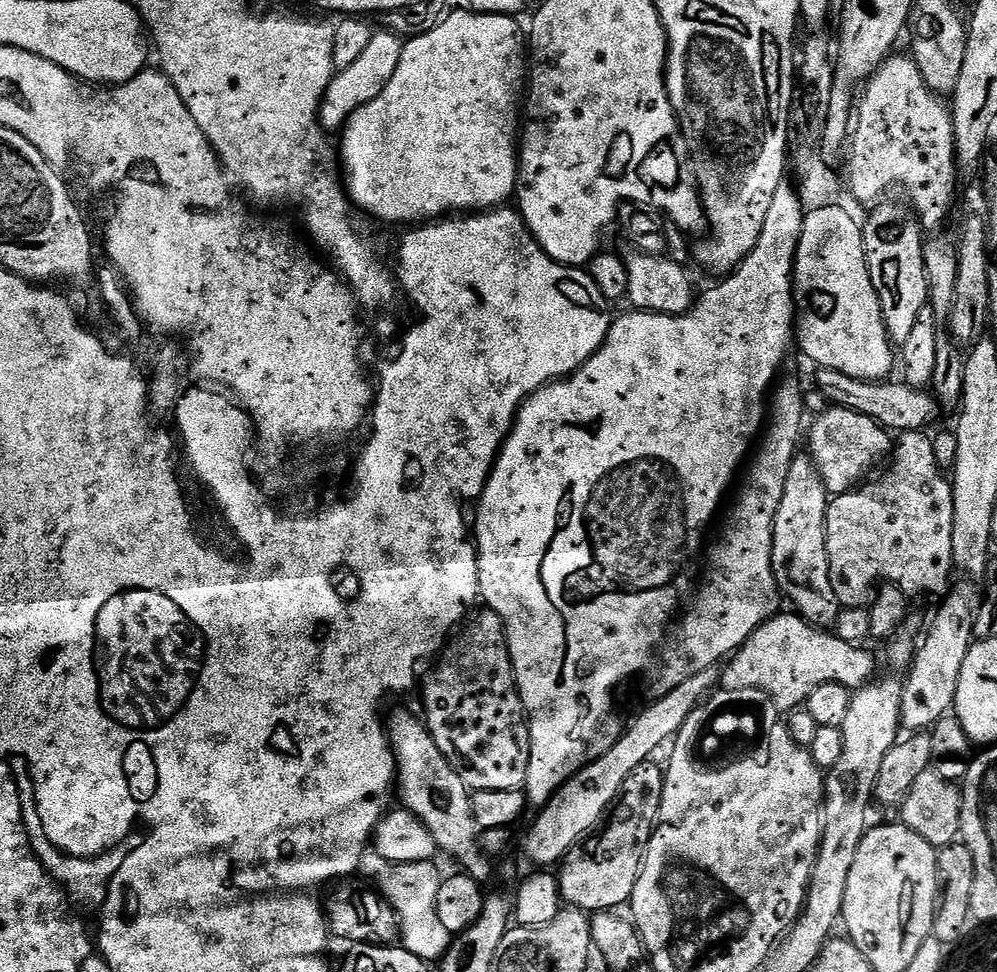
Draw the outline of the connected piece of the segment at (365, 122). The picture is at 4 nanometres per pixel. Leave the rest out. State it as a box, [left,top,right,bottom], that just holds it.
[340,10,526,226]

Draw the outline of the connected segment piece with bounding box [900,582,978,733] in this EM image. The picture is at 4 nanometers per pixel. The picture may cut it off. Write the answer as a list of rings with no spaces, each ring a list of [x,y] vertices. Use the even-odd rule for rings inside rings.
[[[957,583],[939,601],[940,609],[937,610],[932,625],[929,628],[927,625],[922,646],[917,647],[916,655],[912,657],[912,663],[907,669],[908,680],[903,681],[900,723],[913,733],[931,730],[943,716],[953,711],[958,690],[958,674],[962,674],[962,662],[966,662],[966,654],[971,650],[976,636],[978,588],[977,585],[976,588],[972,585],[975,583],[964,583],[968,584]]]

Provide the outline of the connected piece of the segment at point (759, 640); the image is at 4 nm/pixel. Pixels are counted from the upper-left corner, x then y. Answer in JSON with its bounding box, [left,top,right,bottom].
[722,614,877,708]

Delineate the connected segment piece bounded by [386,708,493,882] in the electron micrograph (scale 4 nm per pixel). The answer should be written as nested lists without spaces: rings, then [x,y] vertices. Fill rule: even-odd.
[[[400,708],[392,717],[387,717],[386,731],[392,746],[392,757],[396,761],[395,787],[400,792],[399,803],[408,812],[413,812],[430,830],[437,849],[453,856],[463,871],[477,882],[485,882],[492,876],[493,861],[480,846],[482,831],[472,814],[470,790],[458,778],[454,766],[446,762],[442,750],[428,732],[427,723],[419,715]]]

